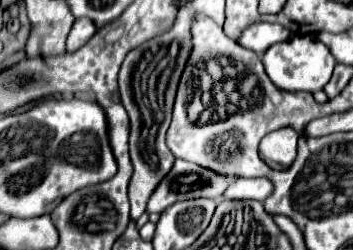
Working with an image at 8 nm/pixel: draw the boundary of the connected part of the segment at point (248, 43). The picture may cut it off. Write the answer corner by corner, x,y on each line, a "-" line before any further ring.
259,21
259,23
253,23
247,29
243,29
243,33
239,37
239,45
263,55
271,45
275,45
279,41
287,41
291,37
293,37
293,33
289,29
283,29
283,25

